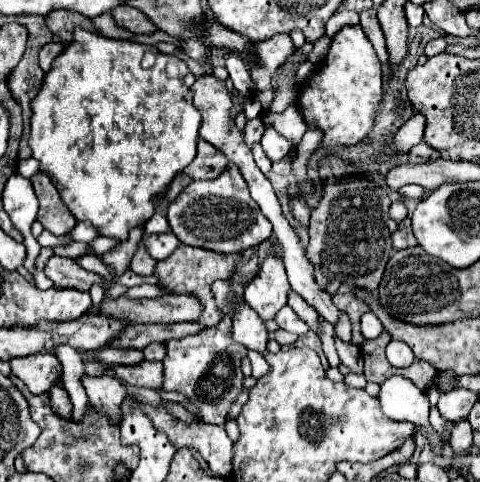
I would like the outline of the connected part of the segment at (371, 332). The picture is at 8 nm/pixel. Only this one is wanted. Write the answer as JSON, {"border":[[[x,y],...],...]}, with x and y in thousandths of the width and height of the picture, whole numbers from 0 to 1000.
{"border":[[[777,647],[756,651],[756,660],[752,660],[752,693],[756,693],[756,701],[760,701],[760,705],[777,705],[777,701],[785,701],[794,689],[798,689],[798,676],[794,676],[790,660],[785,660]]]}

